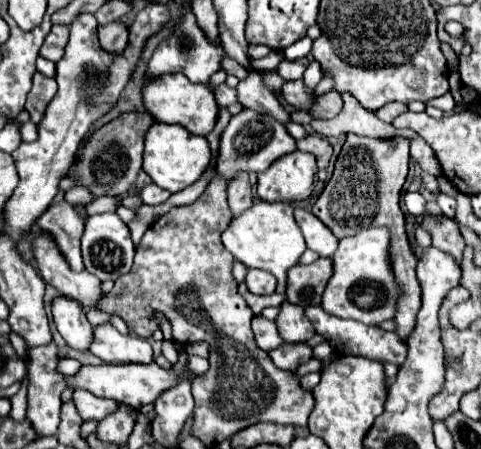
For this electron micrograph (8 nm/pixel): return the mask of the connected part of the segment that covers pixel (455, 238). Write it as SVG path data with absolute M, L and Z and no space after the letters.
M425 216L423 222L421 222L433 236L433 246L451 254L457 264L461 266L461 256L463 256L463 248L465 248L465 240L463 236L459 234L459 228L457 224L447 218L447 216Z

